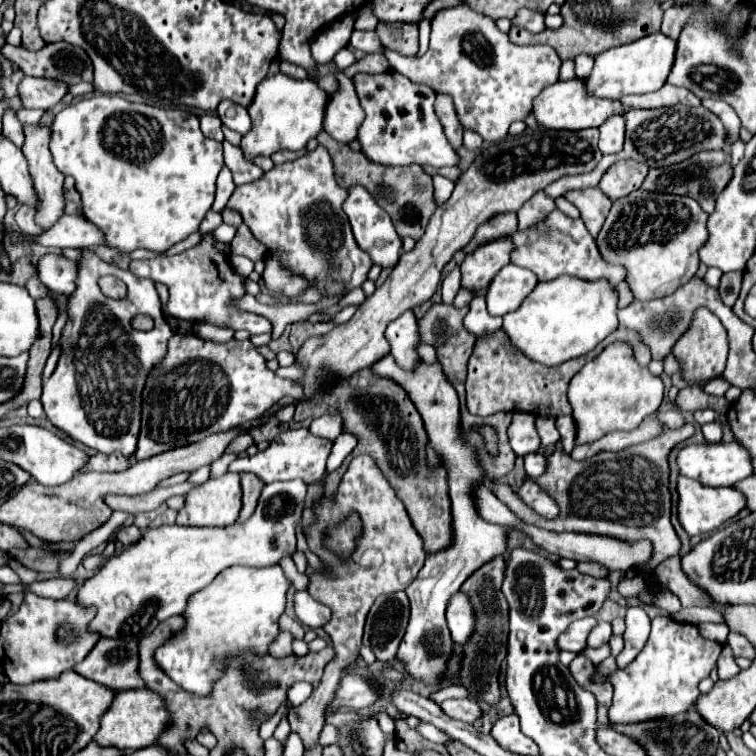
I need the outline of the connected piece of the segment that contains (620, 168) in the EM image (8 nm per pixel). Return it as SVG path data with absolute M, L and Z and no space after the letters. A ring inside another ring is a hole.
M620 160L606 170L598 188L602 188L602 192L606 196L610 196L610 200L614 202L614 200L624 198L630 192L638 190L640 184L644 182L646 174L648 174L646 164L634 162L634 160Z

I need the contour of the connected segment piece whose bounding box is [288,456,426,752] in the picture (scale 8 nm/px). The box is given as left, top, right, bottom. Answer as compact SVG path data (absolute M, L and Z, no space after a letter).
M356 456L350 462L346 474L342 476L336 498L334 500L324 498L322 504L318 508L314 508L318 522L312 528L308 528L306 538L316 536L324 544L326 528L340 524L352 512L356 512L362 520L362 530L360 530L360 536L356 538L354 552L348 558L340 558L338 554L328 550L328 556L326 558L322 556L322 560L330 568L330 576L322 576L322 574L310 576L308 594L314 596L318 602L332 608L332 620L324 626L324 630L332 638L336 658L326 666L322 682L312 692L312 696L288 712L290 730L302 738L304 752L312 750L312 746L318 742L318 734L320 734L322 726L326 724L324 708L332 700L332 696L338 688L338 682L342 678L342 668L348 668L358 658L358 652L362 646L364 620L366 620L370 606L382 594L406 590L410 586L410 582L416 578L416 574L420 572L424 558L426 558L422 538L416 532L416 528L412 526L404 504L398 500L398 496L394 494L390 484L384 480L380 468L374 464L374 460L370 456Z

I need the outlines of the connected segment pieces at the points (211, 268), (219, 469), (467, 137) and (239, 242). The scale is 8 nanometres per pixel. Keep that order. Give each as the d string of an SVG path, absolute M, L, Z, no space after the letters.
M206 234L202 244L194 246L192 250L186 250L182 254L174 256L159 256L147 260L132 260L130 272L142 278L150 278L154 282L162 282L168 286L168 304L166 314L174 316L178 320L186 322L212 322L218 326L228 326L234 330L246 328L250 334L266 334L270 332L270 322L264 316L240 312L230 308L232 298L244 296L244 276L236 274L230 264L228 256L222 256L222 252L214 252L214 238L212 234Z
M224 454L222 458L218 458L216 462L212 462L212 466L210 466L210 478L218 478L218 476L222 476L222 474L226 474L226 470L228 470L228 464L232 462L232 460L236 460L236 454Z
M466 130L463 133L463 144L465 144L467 149L469 150L479 149L482 143L483 139L478 133L472 130Z
M244 224L238 226L236 236L234 236L234 240L230 242L230 246L232 246L232 254L242 254L242 256L250 258L252 262L262 260L264 254L266 254L266 246L264 246L260 240L256 240L256 238L248 232L248 228L246 228Z

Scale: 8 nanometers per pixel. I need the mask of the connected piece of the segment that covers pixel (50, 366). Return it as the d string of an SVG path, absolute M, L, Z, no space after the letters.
M58 342L57 346L52 350L50 356L48 357L48 360L46 361L43 370L43 377L49 377L52 375L52 373L56 368L60 353L61 353L61 345L60 342Z

